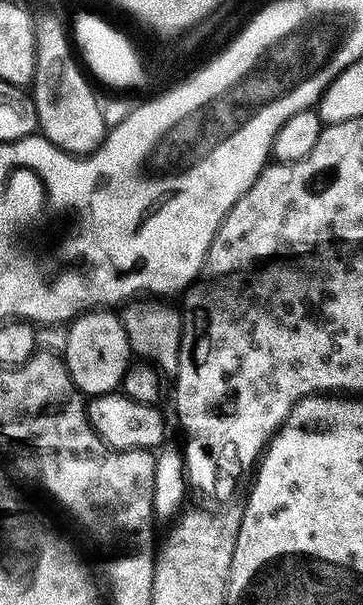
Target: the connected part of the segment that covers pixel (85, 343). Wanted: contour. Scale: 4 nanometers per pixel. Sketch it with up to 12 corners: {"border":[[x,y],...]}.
{"border":[[76,319],[63,357],[89,398],[116,393],[133,352],[122,319]]}

